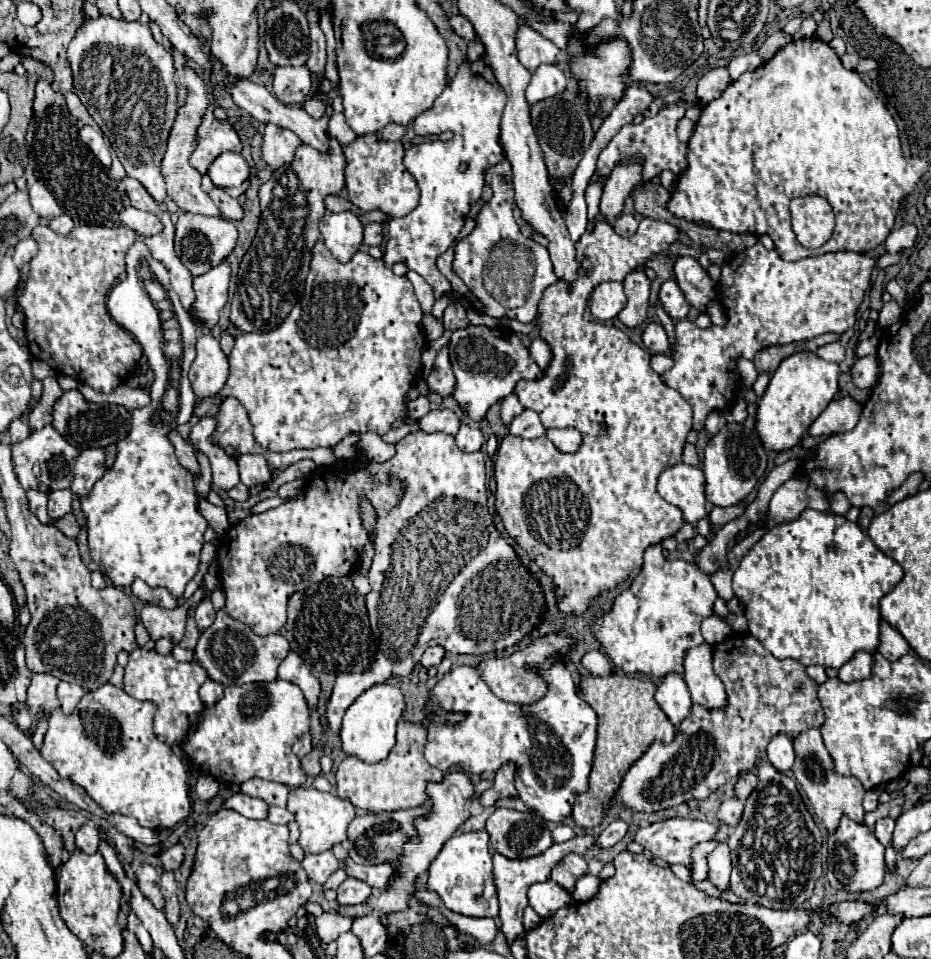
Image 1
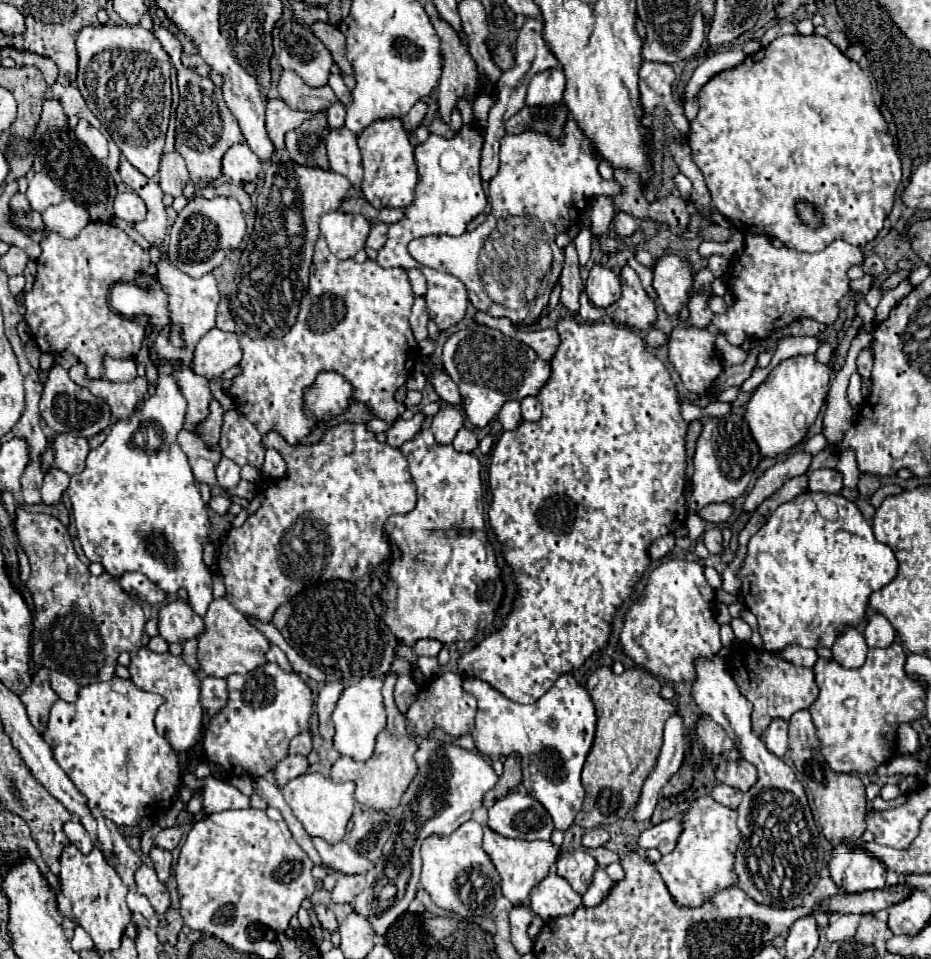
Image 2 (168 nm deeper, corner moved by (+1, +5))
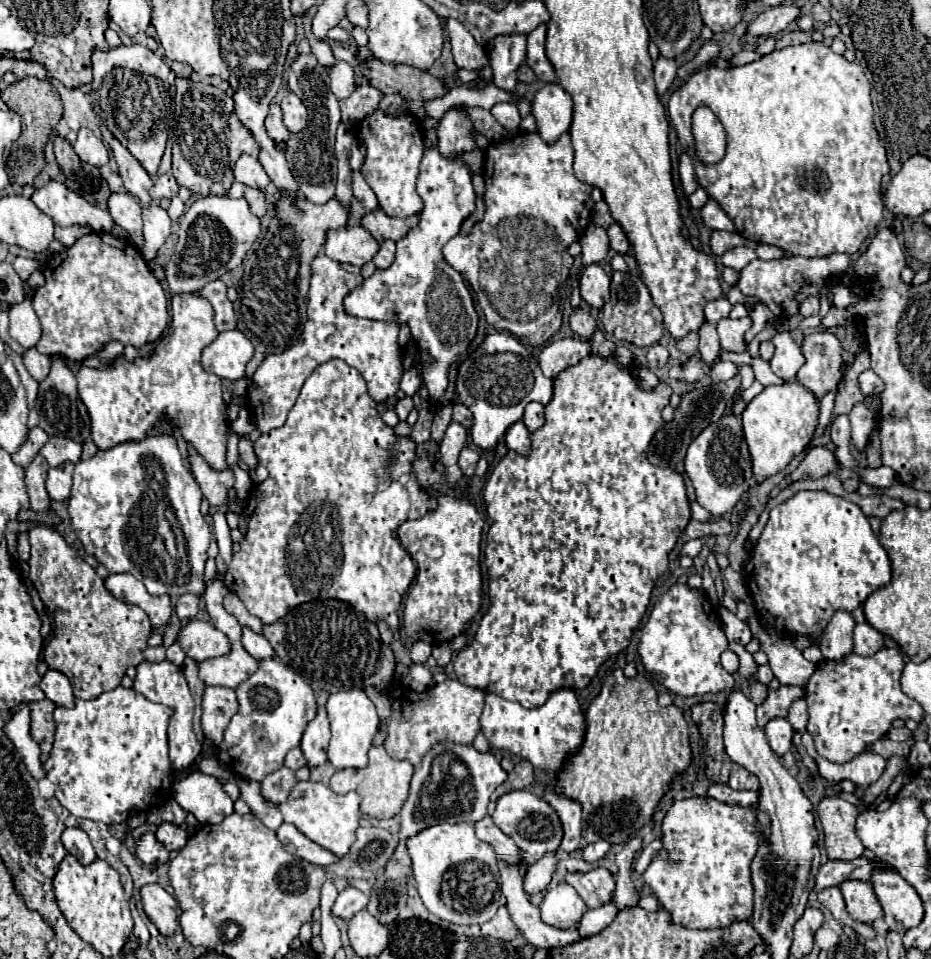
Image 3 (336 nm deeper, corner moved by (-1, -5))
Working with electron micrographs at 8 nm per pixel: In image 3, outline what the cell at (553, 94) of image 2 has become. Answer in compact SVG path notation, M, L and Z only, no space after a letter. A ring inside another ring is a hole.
M558 83L544 85L532 101L532 115L540 137L546 143L554 143L572 121L572 97Z

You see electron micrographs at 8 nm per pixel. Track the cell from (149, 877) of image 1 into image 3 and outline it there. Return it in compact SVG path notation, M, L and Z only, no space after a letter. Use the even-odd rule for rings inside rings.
M158 883L144 885L140 889L140 897L146 915L158 927L158 931L162 935L172 935L178 925L178 901Z

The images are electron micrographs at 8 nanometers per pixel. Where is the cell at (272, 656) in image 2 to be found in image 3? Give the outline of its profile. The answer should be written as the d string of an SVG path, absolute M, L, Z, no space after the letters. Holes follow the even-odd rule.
M244 627L242 631L242 645L254 659L268 659L268 657L276 659L276 651L272 649L272 645L262 635L250 631L248 627Z

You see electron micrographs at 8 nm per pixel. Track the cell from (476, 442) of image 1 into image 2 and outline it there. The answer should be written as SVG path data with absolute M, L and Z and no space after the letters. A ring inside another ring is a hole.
M462 427L462 429L456 433L456 437L454 437L452 445L454 445L454 449L456 449L456 451L472 453L472 451L478 447L478 437L476 437L476 433L474 433L472 429Z

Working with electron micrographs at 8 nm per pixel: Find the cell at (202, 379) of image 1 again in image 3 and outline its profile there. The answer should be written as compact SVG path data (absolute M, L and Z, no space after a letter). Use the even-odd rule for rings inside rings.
M224 331L214 343L202 351L202 367L206 373L222 379L242 379L244 367L252 359L254 347L240 331Z

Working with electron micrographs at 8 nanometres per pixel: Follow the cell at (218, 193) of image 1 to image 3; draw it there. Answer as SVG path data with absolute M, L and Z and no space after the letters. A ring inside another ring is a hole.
M234 183L230 189L240 189L240 195L238 197L244 197L248 201L248 205L250 205L250 209L252 209L252 213L256 217L262 217L266 213L266 199L264 199L262 191L250 189L250 187L240 185L240 183Z

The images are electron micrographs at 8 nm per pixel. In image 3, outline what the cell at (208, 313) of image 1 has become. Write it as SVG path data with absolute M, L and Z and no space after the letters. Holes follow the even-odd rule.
M178 293L172 295L172 323L168 329L168 335L164 335L162 341L158 341L154 353L144 359L136 359L134 363L128 363L124 357L108 365L106 369L88 369L80 367L76 373L78 381L78 393L90 413L92 419L92 441L98 449L110 449L124 441L140 441L146 437L146 431L154 427L160 421L160 413L166 413L168 419L182 431L182 437L186 443L200 453L212 469L226 469L226 435L228 435L228 419L226 419L226 405L222 401L222 389L220 389L220 377L204 373L200 365L200 353L206 345L216 341L218 331L214 327L214 309L204 301L204 297L196 293Z

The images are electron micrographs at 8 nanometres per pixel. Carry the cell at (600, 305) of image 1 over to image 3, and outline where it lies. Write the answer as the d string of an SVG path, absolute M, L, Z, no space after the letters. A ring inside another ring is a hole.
M588 265L580 277L580 295L590 305L600 309L604 301L608 301L610 293L610 277L600 265Z

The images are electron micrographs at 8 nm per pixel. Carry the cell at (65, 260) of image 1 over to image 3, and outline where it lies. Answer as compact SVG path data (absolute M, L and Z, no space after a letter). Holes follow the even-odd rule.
M112 233L84 235L70 249L54 253L46 261L42 273L46 283L32 297L32 307L42 323L42 337L36 345L42 355L60 355L80 363L110 341L120 341L122 345L134 345L140 349L146 343L156 341L168 323L168 301L162 285L148 269L148 263L140 251L132 243L122 241Z

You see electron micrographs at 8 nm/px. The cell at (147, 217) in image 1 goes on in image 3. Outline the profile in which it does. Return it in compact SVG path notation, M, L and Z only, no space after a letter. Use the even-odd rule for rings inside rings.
M112 193L108 199L108 209L114 221L130 233L132 245L142 247L142 205L136 197L128 193Z

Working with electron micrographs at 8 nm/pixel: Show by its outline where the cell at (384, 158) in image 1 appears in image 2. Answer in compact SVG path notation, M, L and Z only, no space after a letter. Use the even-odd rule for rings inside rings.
M380 119L374 121L358 135L358 147L362 151L364 163L364 183L362 193L366 201L376 207L390 207L390 209L404 209L414 199L414 189L418 181L418 169L414 161L414 145L402 125L400 119Z

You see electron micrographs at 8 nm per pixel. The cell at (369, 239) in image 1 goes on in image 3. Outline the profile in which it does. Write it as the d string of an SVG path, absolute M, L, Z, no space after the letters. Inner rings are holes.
M384 241L382 245L380 245L380 249L378 249L378 253L374 255L374 265L376 267L388 267L388 265L392 265L392 261L394 261L394 251L396 251L396 243L394 241Z

